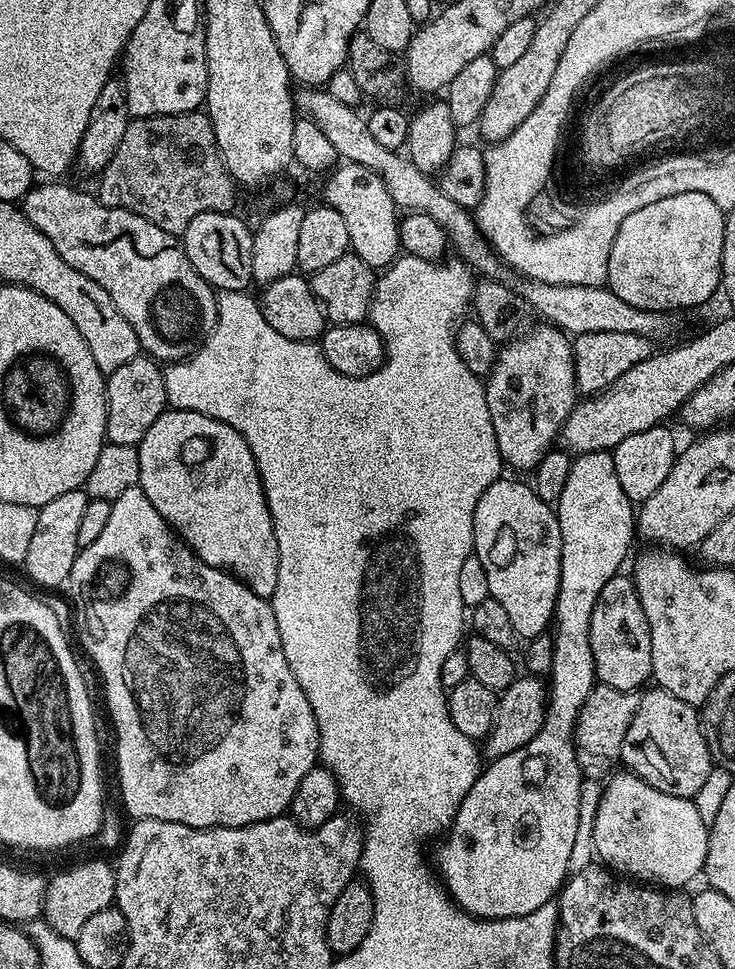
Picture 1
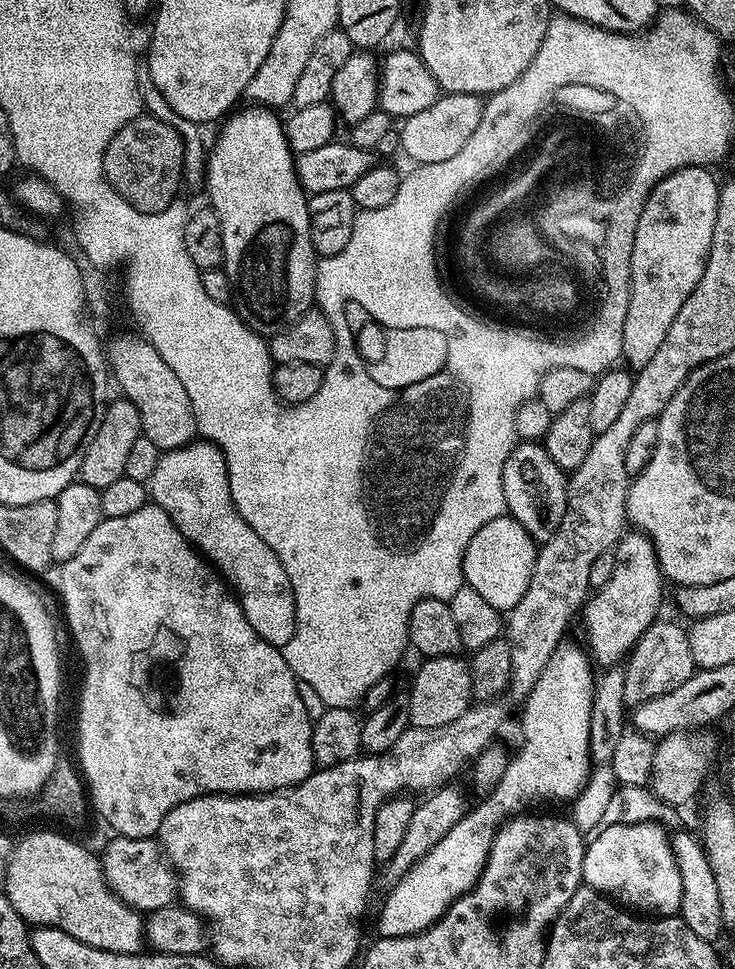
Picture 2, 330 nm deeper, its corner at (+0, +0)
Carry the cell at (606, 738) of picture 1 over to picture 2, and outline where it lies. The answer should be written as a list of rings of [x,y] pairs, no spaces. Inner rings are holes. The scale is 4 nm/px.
[[[653,623],[631,649],[627,657],[628,668],[624,672],[626,686],[624,687],[624,702],[628,706],[637,706],[650,702],[682,686],[686,678],[690,678],[694,671],[692,655],[688,646],[688,635],[685,629],[676,624]]]

